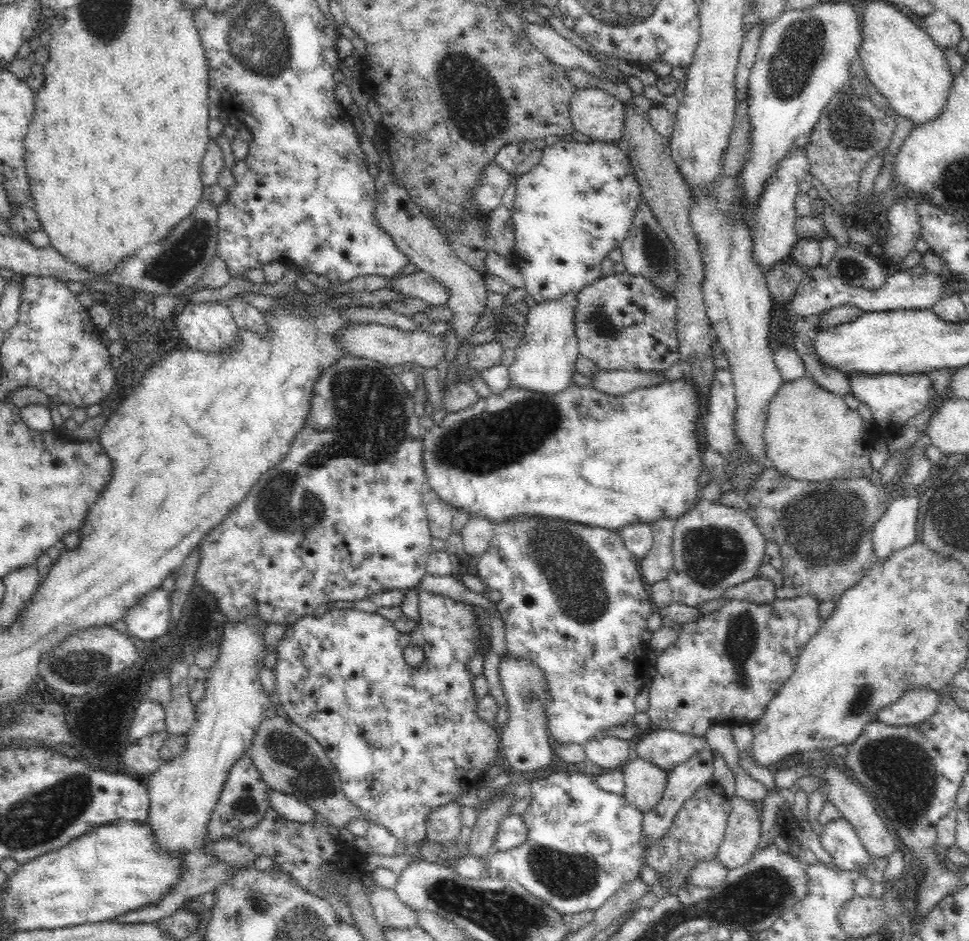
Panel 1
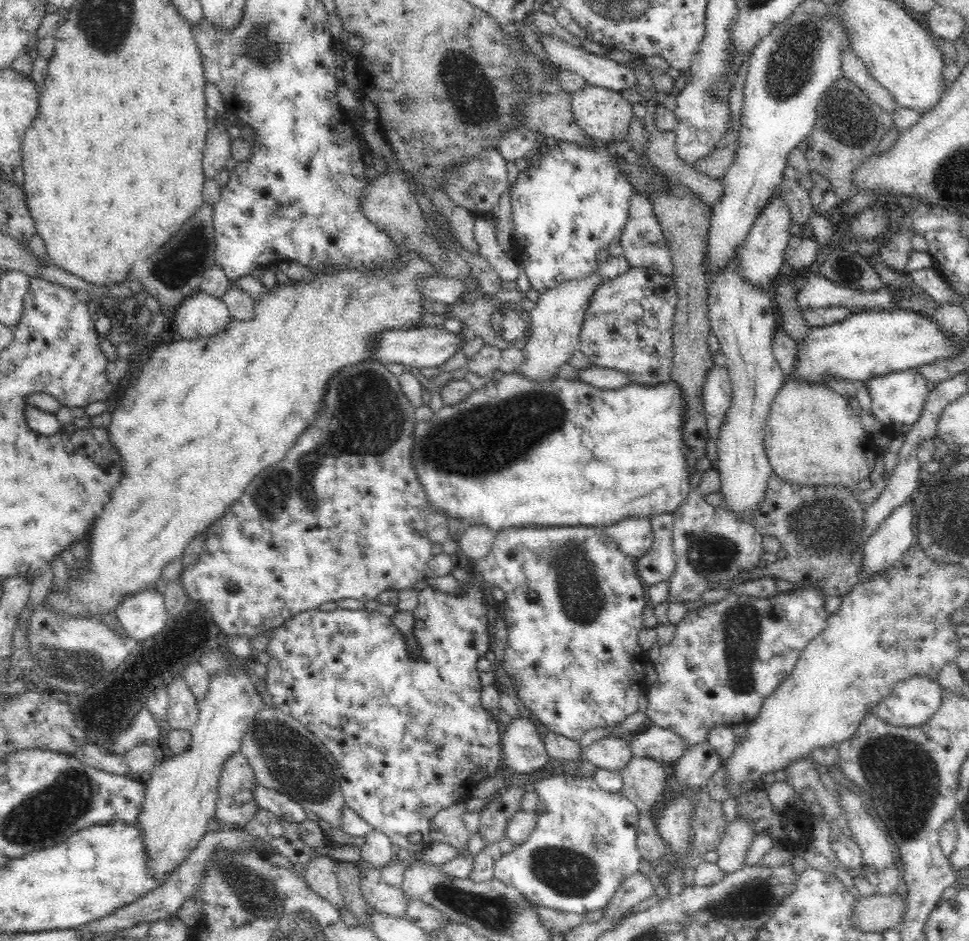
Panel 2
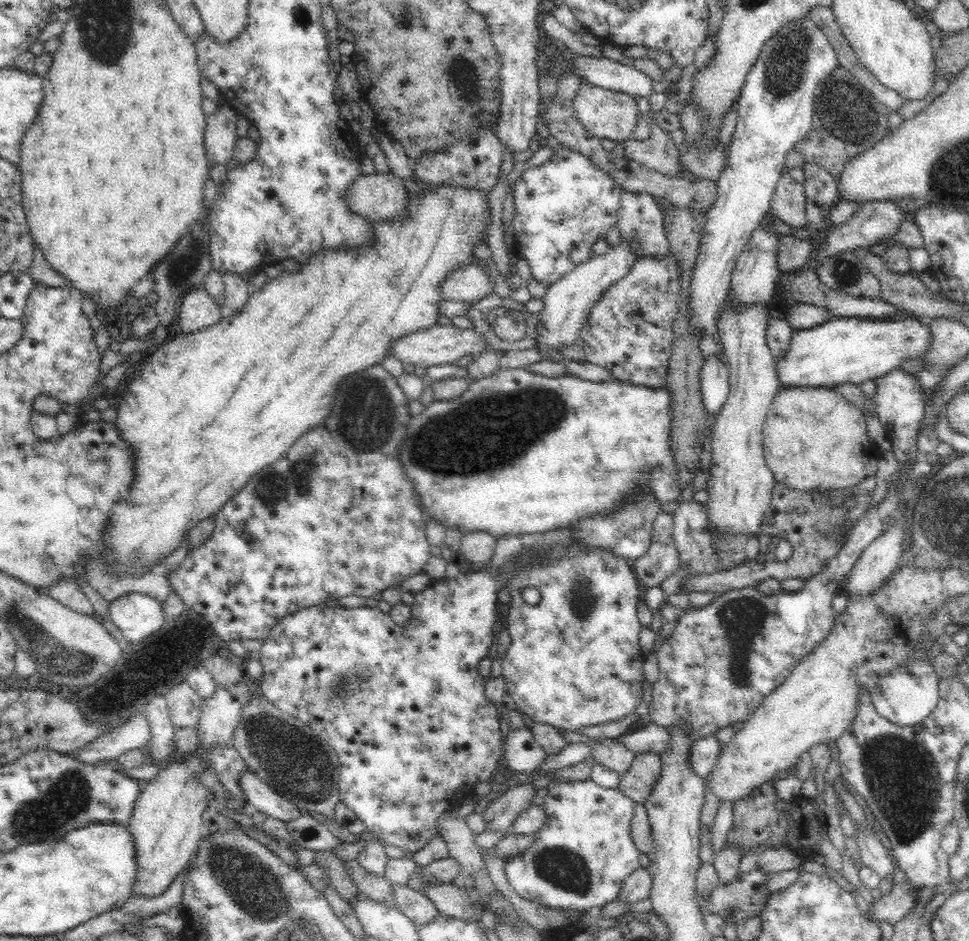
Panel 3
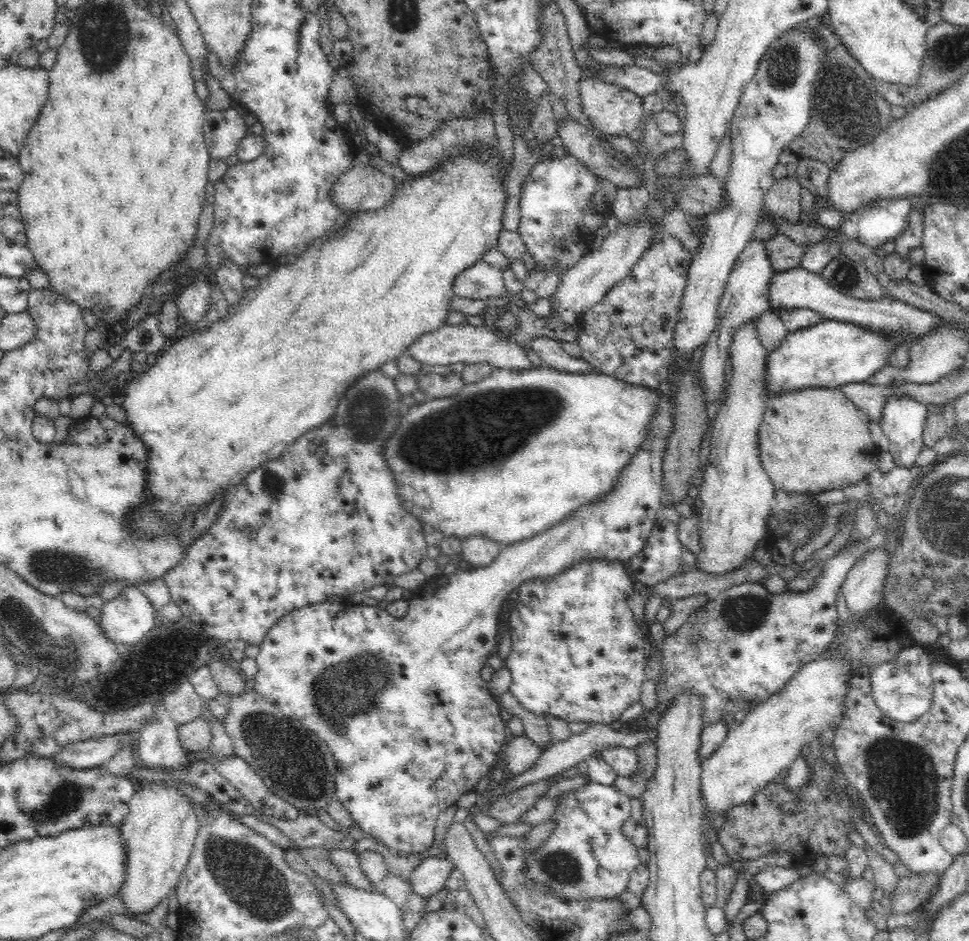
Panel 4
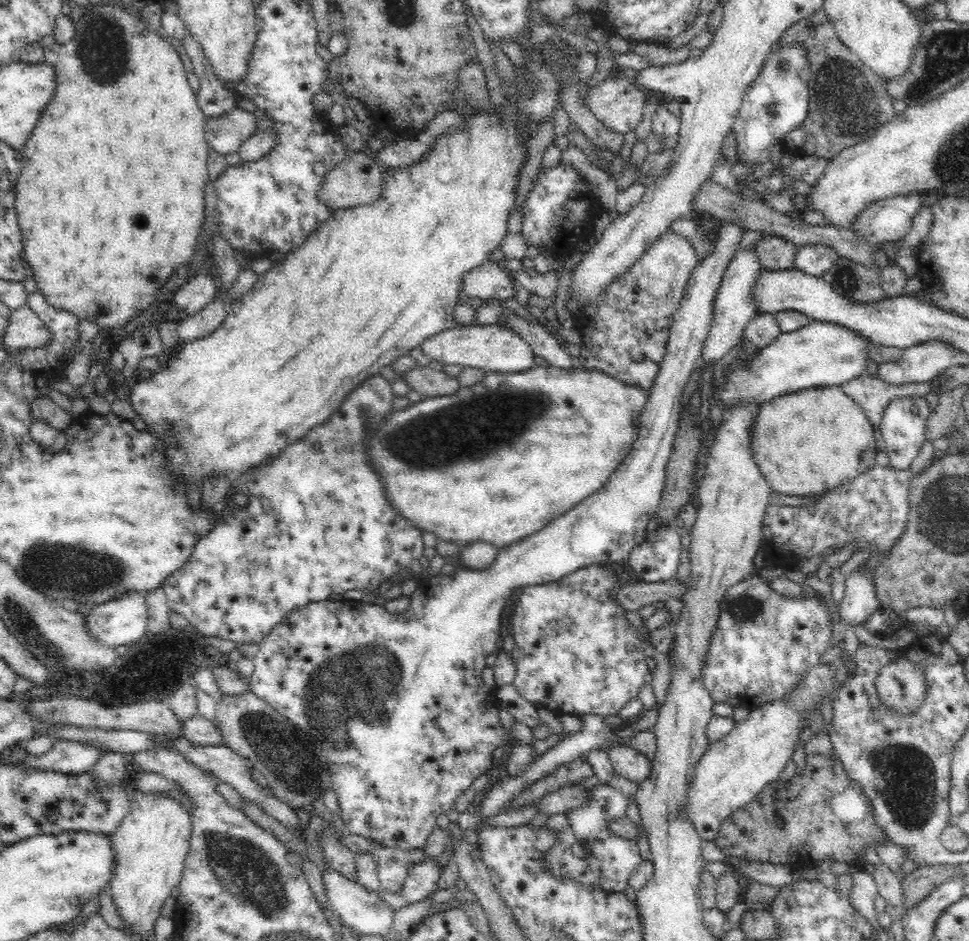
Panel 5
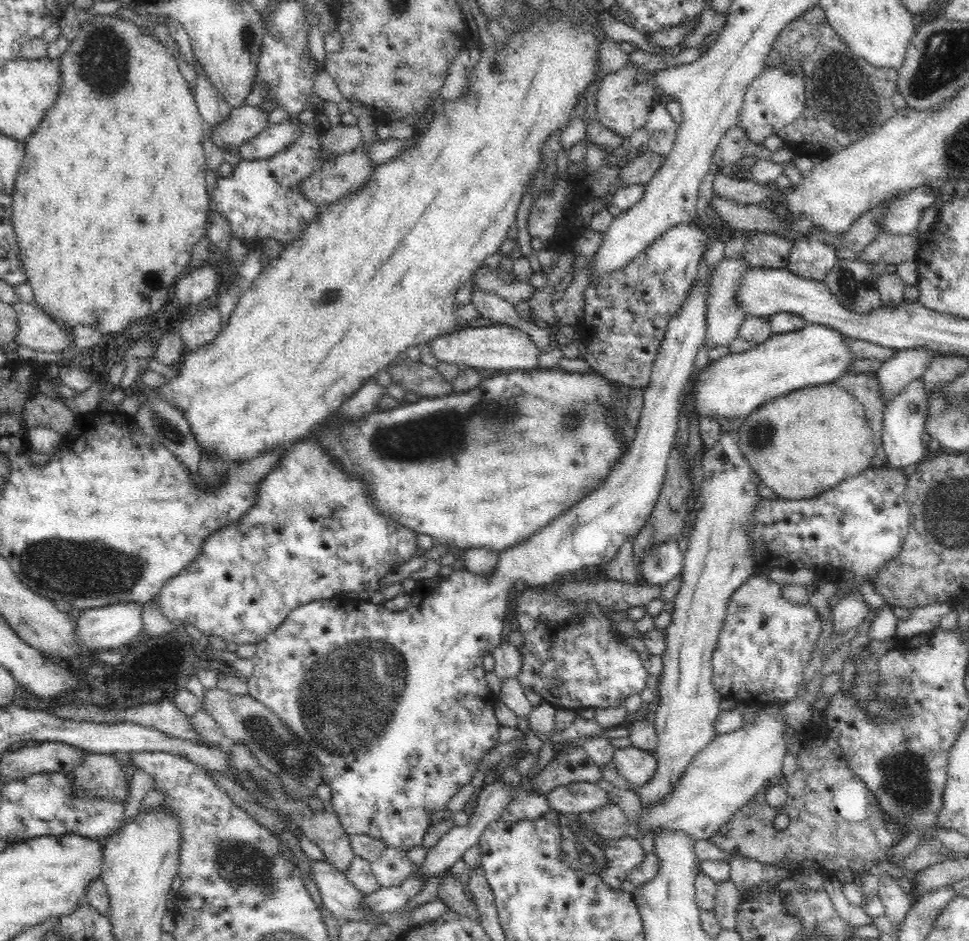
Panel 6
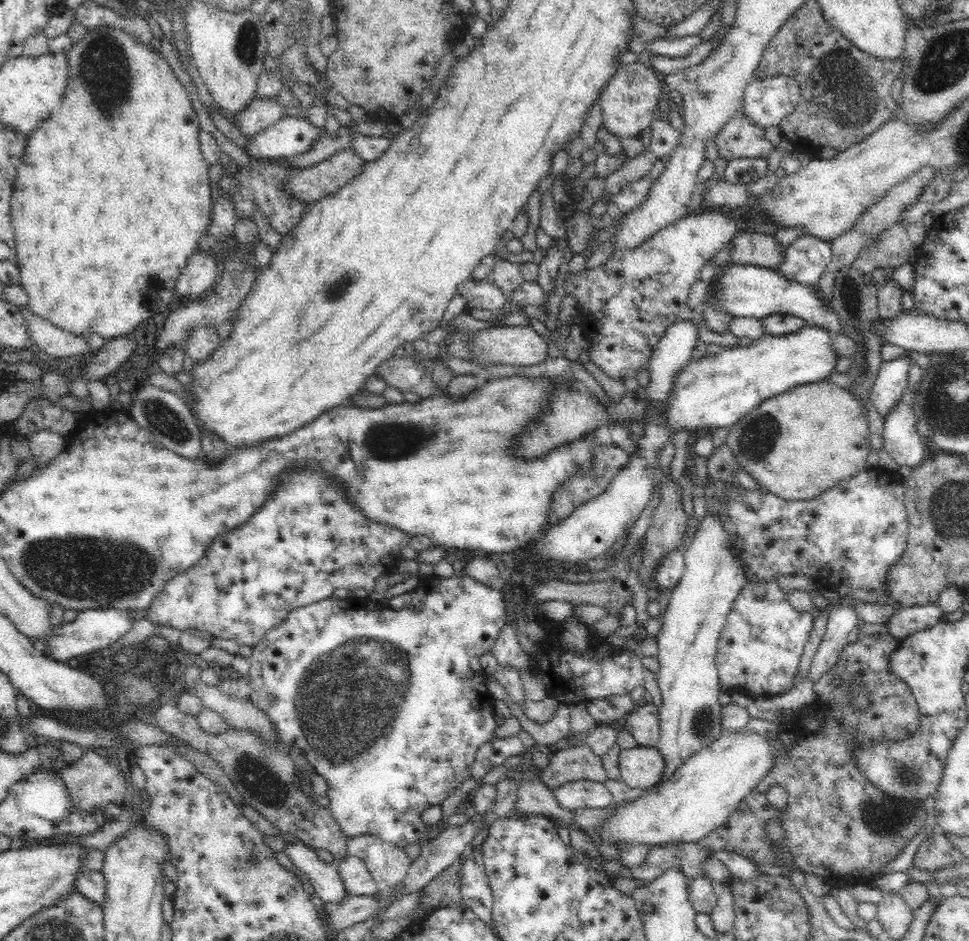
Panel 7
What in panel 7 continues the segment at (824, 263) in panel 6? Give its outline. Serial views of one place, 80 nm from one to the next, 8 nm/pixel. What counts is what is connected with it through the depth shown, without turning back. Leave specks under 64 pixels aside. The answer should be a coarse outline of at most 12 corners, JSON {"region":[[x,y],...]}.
{"region":[[806,233],[776,269],[817,286],[831,260],[830,242]]}

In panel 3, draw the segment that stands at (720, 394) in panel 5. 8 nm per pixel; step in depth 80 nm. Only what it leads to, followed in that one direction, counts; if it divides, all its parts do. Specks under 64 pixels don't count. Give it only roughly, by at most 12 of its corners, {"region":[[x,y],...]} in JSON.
{"region":[[836,317],[799,329],[782,387],[876,380],[923,360],[926,319]]}

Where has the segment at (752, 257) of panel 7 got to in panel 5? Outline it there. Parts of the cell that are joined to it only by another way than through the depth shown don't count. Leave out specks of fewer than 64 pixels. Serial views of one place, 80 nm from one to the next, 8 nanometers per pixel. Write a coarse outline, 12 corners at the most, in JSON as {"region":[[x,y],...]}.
{"region":[[766,235],[753,248],[766,269],[794,267],[798,246]]}

